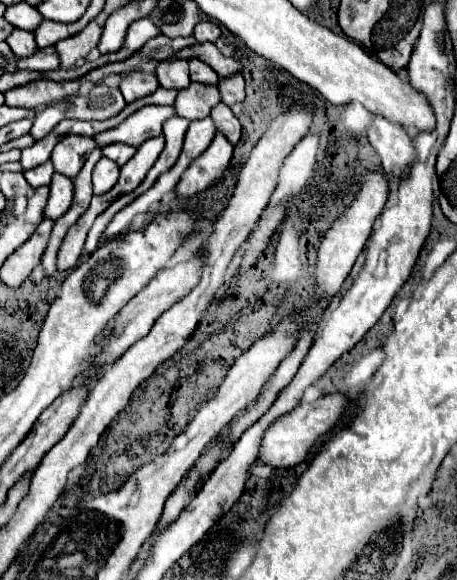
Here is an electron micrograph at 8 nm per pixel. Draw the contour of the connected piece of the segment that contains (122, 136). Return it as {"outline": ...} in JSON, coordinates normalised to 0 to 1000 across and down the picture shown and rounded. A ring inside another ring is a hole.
{"outline":[[[315,183],[315,186],[306,186],[306,193],[293,193],[280,210],[263,214],[236,228],[210,231],[206,241],[210,241],[214,255],[241,252],[241,248],[280,248],[280,252],[302,255],[324,238],[350,234],[354,214],[376,200],[381,200],[376,183]]]}

